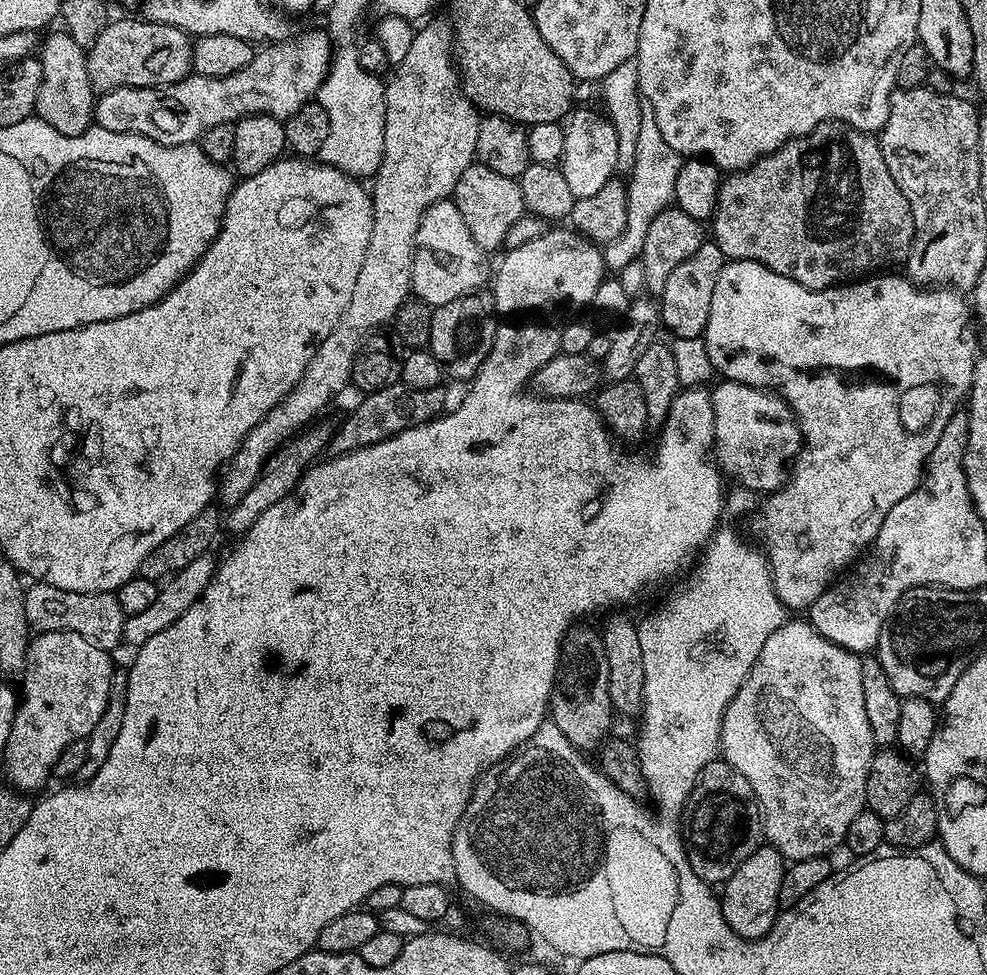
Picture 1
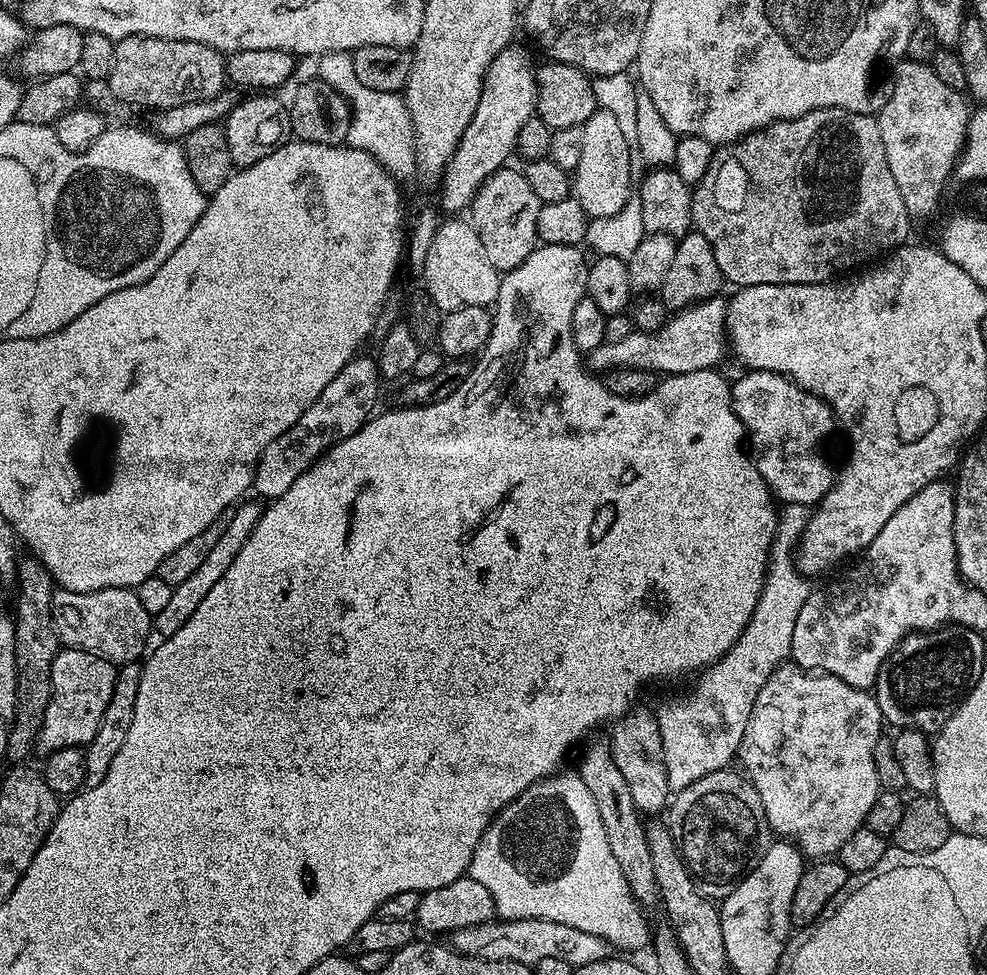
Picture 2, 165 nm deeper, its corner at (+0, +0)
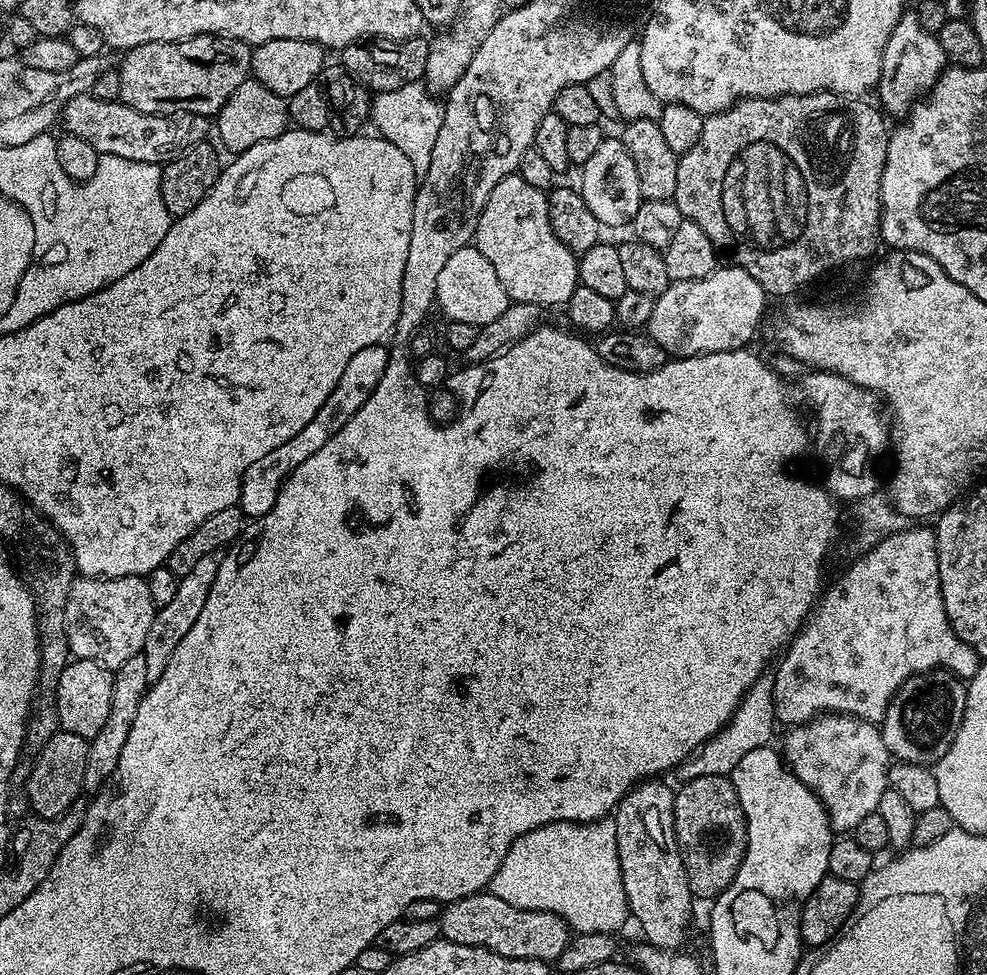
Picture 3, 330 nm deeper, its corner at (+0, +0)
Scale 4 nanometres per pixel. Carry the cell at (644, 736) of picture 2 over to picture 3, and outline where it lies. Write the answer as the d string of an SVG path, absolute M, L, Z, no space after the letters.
M649 778L636 785L620 799L614 819L616 822L616 841L618 842L618 858L622 870L622 886L627 911L640 923L644 931L643 939L647 943L666 948L680 950L685 947L684 939L688 936L688 923L692 920L692 903L694 897L688 885L688 871L680 857L680 847L676 841L674 826L674 802L676 797L673 789L664 785L660 778Z

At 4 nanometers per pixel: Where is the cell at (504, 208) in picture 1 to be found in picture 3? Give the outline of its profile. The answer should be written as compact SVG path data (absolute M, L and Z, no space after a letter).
M519 174L502 178L491 190L478 218L474 247L490 261L490 266L494 266L498 282L502 282L509 301L564 306L580 284L577 253L558 242L554 226L550 226L548 192L538 186L530 186L530 182Z

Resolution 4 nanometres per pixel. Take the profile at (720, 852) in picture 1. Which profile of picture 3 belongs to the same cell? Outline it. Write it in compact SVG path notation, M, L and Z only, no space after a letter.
M703 776L685 780L675 793L674 826L676 841L680 847L680 857L688 871L688 885L693 897L715 898L725 892L738 874L738 866L744 861L744 851L748 849L748 823L744 820L742 806L738 802L736 788L728 776Z

